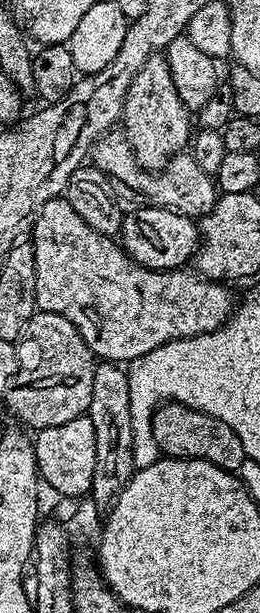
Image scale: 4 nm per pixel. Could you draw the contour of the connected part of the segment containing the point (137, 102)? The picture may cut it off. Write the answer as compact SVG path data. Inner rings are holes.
M166 57L149 59L145 68L137 72L133 84L129 84L121 119L122 129L131 141L139 165L145 170L158 172L169 164L173 155L186 151L193 138L191 122L193 126L192 111L187 109L181 96L177 94L177 84L173 84Z

